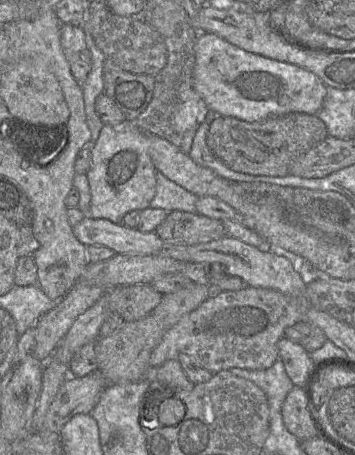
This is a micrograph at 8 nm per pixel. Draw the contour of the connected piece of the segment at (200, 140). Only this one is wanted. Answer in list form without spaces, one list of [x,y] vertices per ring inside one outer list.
[[[204,120],[198,127],[188,155],[196,164],[211,169],[224,179],[229,179],[233,182],[246,182],[246,174],[226,167],[209,149],[206,140],[209,125],[210,123],[206,123]]]

